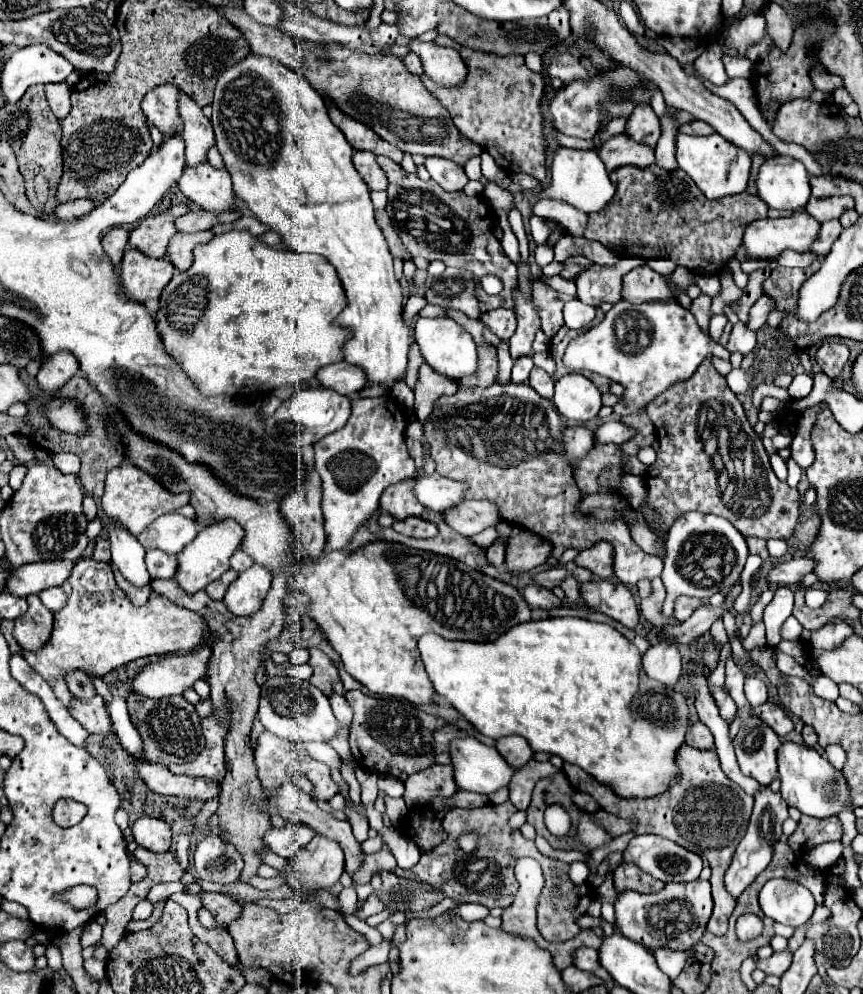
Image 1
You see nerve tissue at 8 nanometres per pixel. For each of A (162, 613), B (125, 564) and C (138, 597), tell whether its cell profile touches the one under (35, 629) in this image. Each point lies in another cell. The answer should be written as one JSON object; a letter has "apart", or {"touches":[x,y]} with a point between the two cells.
{"A":{"touches":[49,637]},"B":"apart","C":"apart"}

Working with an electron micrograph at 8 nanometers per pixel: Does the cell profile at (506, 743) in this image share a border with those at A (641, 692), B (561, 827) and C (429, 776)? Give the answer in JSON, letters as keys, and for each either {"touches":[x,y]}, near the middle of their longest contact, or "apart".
{"A":{"touches":[518,735]},"B":"apart","C":"apart"}

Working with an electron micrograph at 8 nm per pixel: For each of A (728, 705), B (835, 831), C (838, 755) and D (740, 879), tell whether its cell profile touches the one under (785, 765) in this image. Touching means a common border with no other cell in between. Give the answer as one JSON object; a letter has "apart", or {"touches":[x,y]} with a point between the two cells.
{"A":"apart","B":{"touches":[818,817]},"C":{"touches":[830,763]},"D":{"touches":[784,799]}}

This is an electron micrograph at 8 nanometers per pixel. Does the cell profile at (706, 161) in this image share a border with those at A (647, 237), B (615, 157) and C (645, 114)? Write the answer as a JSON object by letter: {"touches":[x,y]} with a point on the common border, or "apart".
{"A":{"touches":[705,195]},"B":"apart","C":"apart"}

